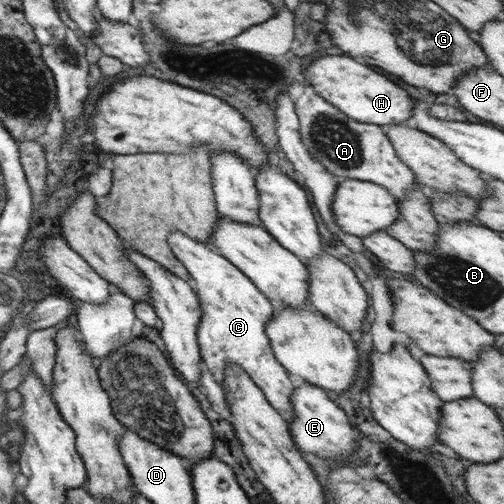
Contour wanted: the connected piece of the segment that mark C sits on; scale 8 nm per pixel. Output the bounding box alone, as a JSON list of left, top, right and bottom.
[167,231,297,418]

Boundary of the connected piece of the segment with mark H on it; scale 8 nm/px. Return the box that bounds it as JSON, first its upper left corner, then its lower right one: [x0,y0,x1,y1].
[306,55,414,127]

